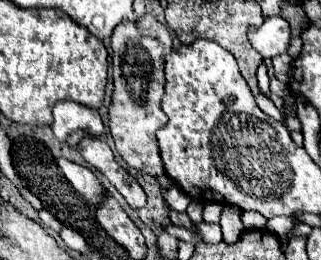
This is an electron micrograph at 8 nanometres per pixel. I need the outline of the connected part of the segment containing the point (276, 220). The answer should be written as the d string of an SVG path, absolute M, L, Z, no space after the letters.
M273 217L269 223L267 223L267 231L271 231L273 235L277 235L279 239L285 239L285 235L291 231L293 227L293 219L291 217Z

